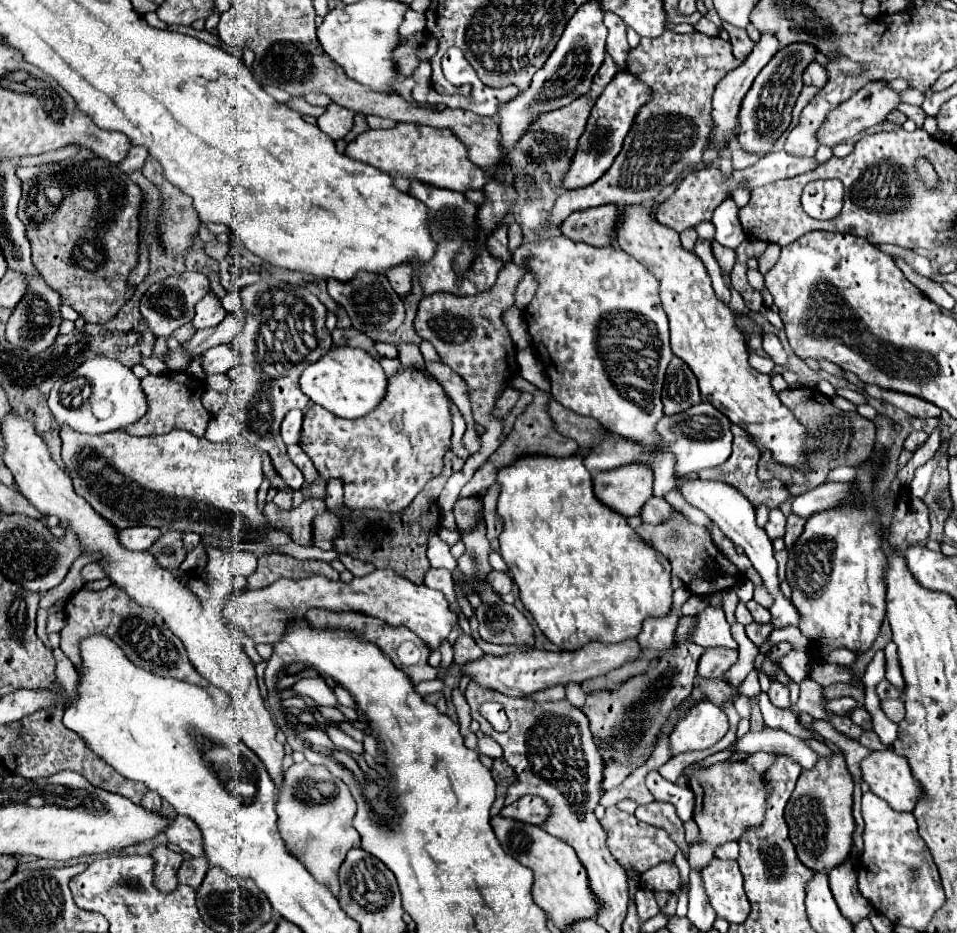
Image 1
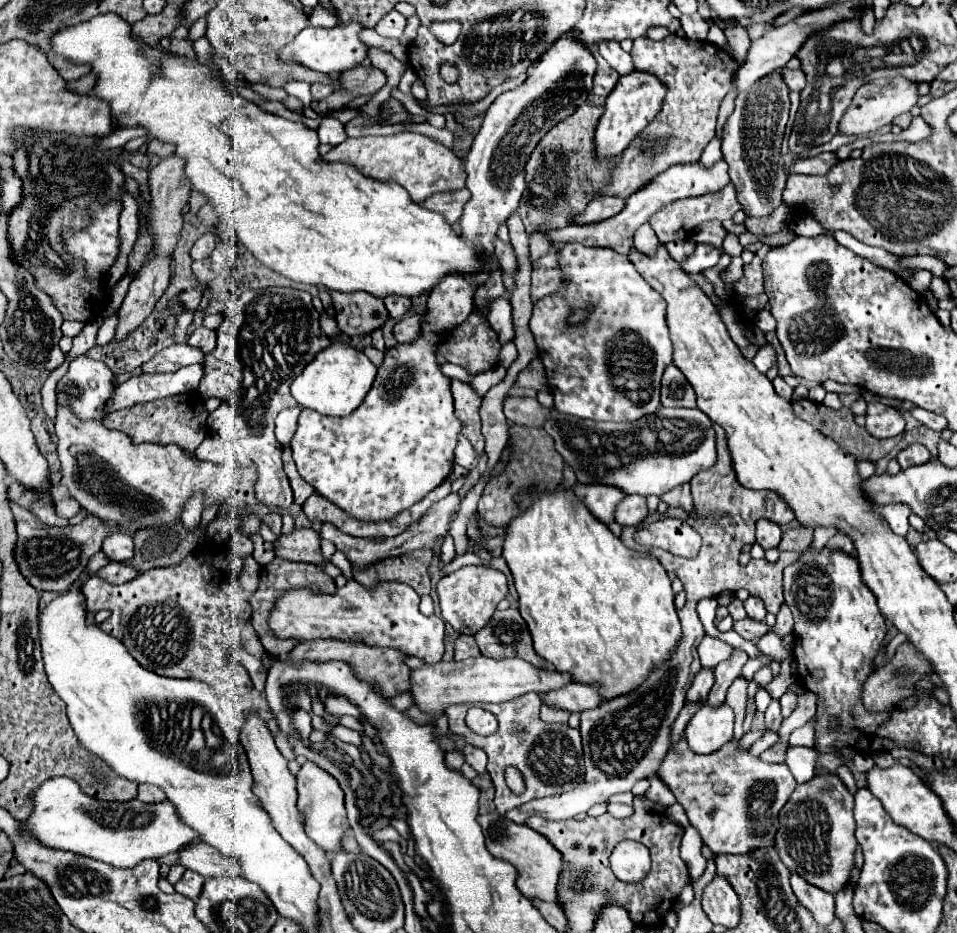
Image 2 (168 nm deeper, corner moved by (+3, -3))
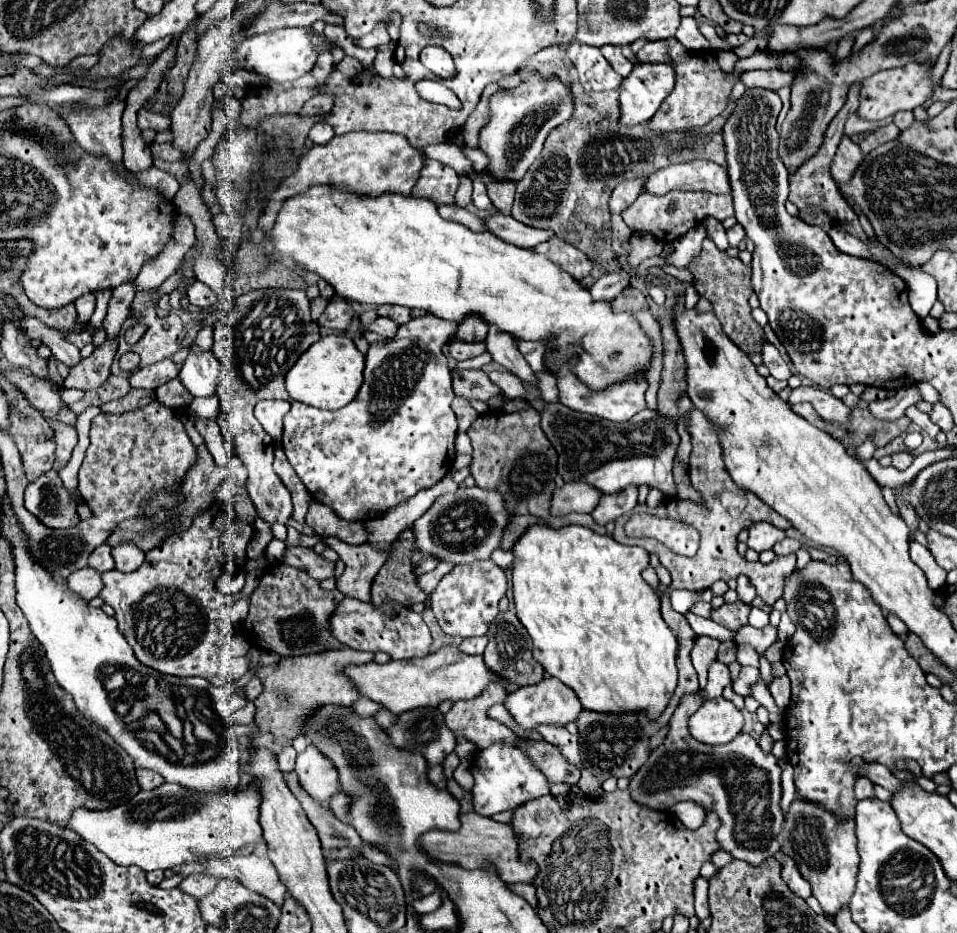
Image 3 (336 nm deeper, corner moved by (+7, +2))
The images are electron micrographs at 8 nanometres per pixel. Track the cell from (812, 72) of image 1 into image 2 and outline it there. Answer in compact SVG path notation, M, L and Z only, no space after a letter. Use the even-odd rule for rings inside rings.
M786 68L786 70L782 70L782 74L784 74L784 80L786 80L786 84L788 84L790 90L800 92L806 86L806 74L802 70L790 70L790 68Z

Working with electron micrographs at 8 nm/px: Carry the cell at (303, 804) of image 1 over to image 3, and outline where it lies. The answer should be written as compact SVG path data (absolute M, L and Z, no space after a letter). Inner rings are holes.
M308 745L304 753L298 755L294 767L302 789L318 803L328 803L328 799L338 793L338 769L326 755L322 755L314 745Z

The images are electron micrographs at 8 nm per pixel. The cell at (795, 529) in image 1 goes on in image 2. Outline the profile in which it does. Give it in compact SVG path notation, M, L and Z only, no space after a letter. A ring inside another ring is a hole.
M798 524L796 528L790 528L782 534L782 542L778 544L778 550L794 550L794 552L804 552L812 544L814 530Z

